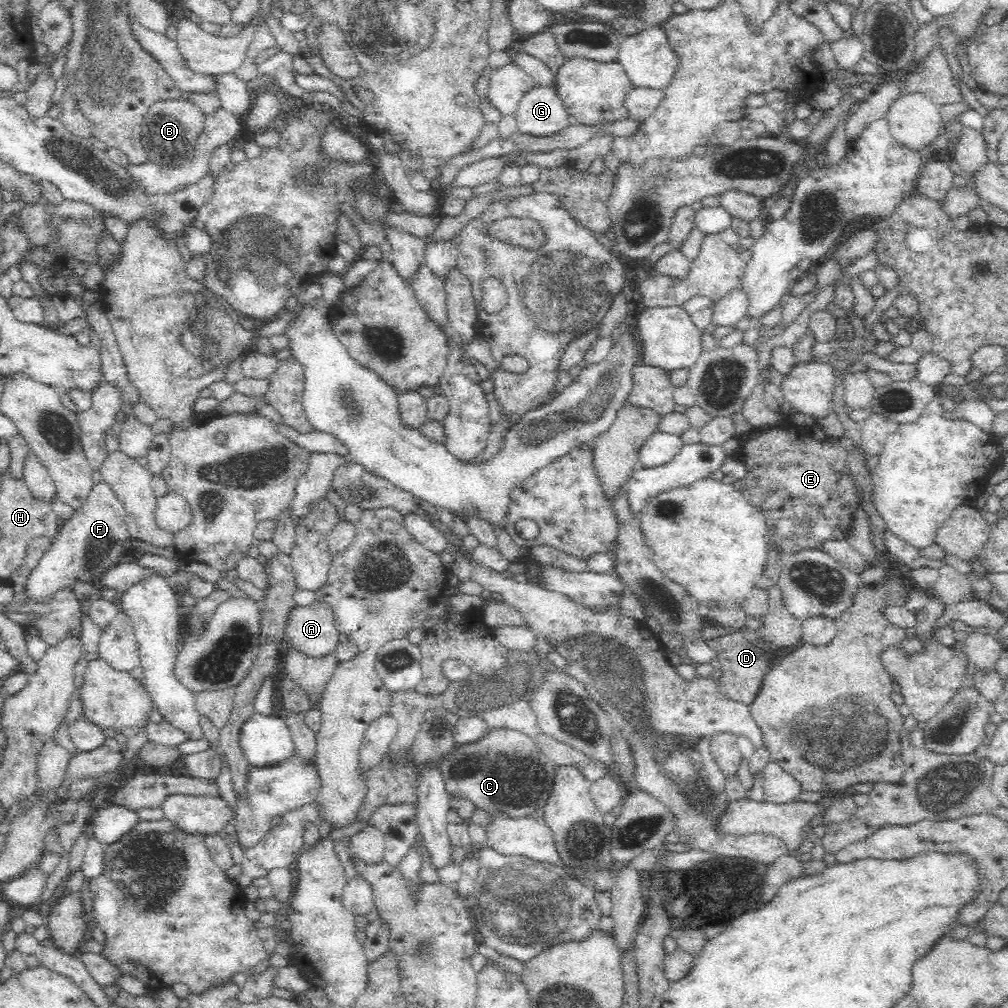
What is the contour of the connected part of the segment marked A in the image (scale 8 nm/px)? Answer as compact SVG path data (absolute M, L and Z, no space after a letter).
M315 600L309 606L296 606L290 613L287 621L283 647L296 646L311 657L323 657L332 654L339 646L339 630L332 606L326 602Z

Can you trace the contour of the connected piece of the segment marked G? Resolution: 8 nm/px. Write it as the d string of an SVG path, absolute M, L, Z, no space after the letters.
M537 86L527 93L513 117L520 133L538 139L560 135L570 126L568 112L557 90L548 87Z

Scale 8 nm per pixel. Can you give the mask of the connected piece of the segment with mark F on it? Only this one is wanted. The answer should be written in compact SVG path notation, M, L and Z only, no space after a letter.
M96 478L86 502L58 530L49 552L29 577L29 596L35 600L52 598L60 588L72 588L78 577L95 583L98 577L119 563L126 552L125 540L132 538L125 525L126 511L111 486Z

